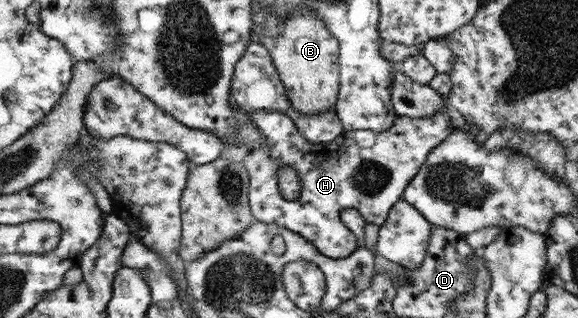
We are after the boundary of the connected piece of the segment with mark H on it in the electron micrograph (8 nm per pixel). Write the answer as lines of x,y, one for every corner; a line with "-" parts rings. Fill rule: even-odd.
443,107
429,118
399,117
382,133
345,130
332,145
314,147
286,114
265,109
247,113
266,137
266,147
251,150
246,162
250,177
249,201
255,220
294,231
333,259
350,256
358,246
355,235
342,222
341,211
358,210
369,226
381,227
393,206
403,200
406,186
420,172
429,154
454,130
447,107
-
283,164
297,167
302,183
301,197
297,200
288,201
281,193
278,176

